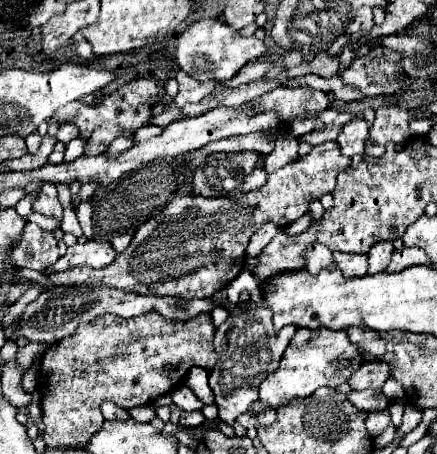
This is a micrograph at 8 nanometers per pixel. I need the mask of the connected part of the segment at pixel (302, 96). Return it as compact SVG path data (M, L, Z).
M278 87L262 95L260 99L254 99L256 111L262 113L268 109L274 109L284 123L290 123L294 117L300 117L300 115L312 117L314 113L326 109L328 105L330 105L328 95L324 91L310 89L310 87L296 87L296 89Z

